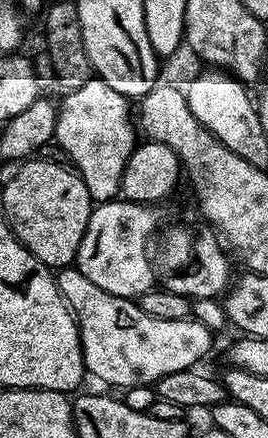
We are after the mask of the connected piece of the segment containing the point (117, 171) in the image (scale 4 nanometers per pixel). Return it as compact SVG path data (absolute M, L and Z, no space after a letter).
M91 79L79 89L69 90L65 96L56 105L58 118L53 140L56 145L58 141L59 147L66 152L65 160L82 178L84 187L88 187L91 202L113 201L122 188L124 167L140 141L131 102L120 95L120 91L112 91L108 83L97 79Z

